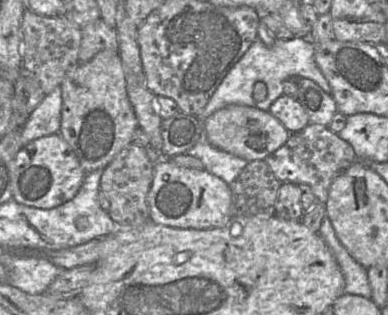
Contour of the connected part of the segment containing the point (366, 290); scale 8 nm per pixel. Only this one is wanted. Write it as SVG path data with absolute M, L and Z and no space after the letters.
M325 216L319 234L331 250L344 278L344 294L360 295L370 299L372 290L369 284L367 269L359 264L339 241L330 219Z

